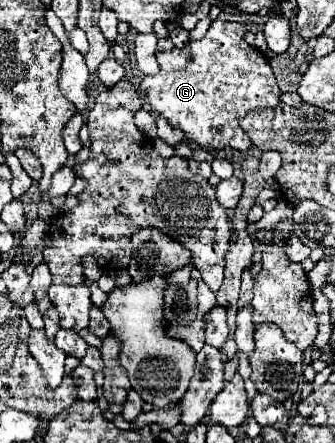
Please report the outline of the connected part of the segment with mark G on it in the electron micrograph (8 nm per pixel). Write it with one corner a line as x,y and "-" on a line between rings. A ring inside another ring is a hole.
215,20
201,40
191,40
183,50
159,52
159,74
145,76
139,96
157,114
165,116
173,128
179,128
189,142
215,150
249,150
251,140
239,126
241,118
253,108
281,106
281,90
275,82
269,60
243,40
245,24

